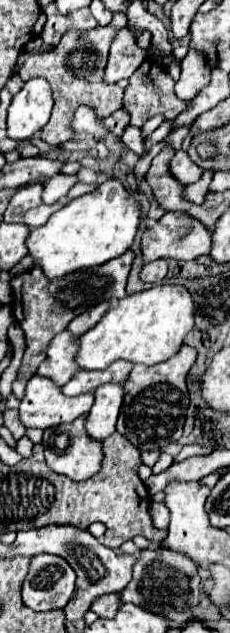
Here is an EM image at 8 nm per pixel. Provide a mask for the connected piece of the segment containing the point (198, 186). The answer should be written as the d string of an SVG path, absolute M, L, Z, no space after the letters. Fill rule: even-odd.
M212 170L204 171L198 182L187 185L184 190L184 198L188 198L194 204L204 202L204 197L208 192L208 185L213 178L214 172Z

